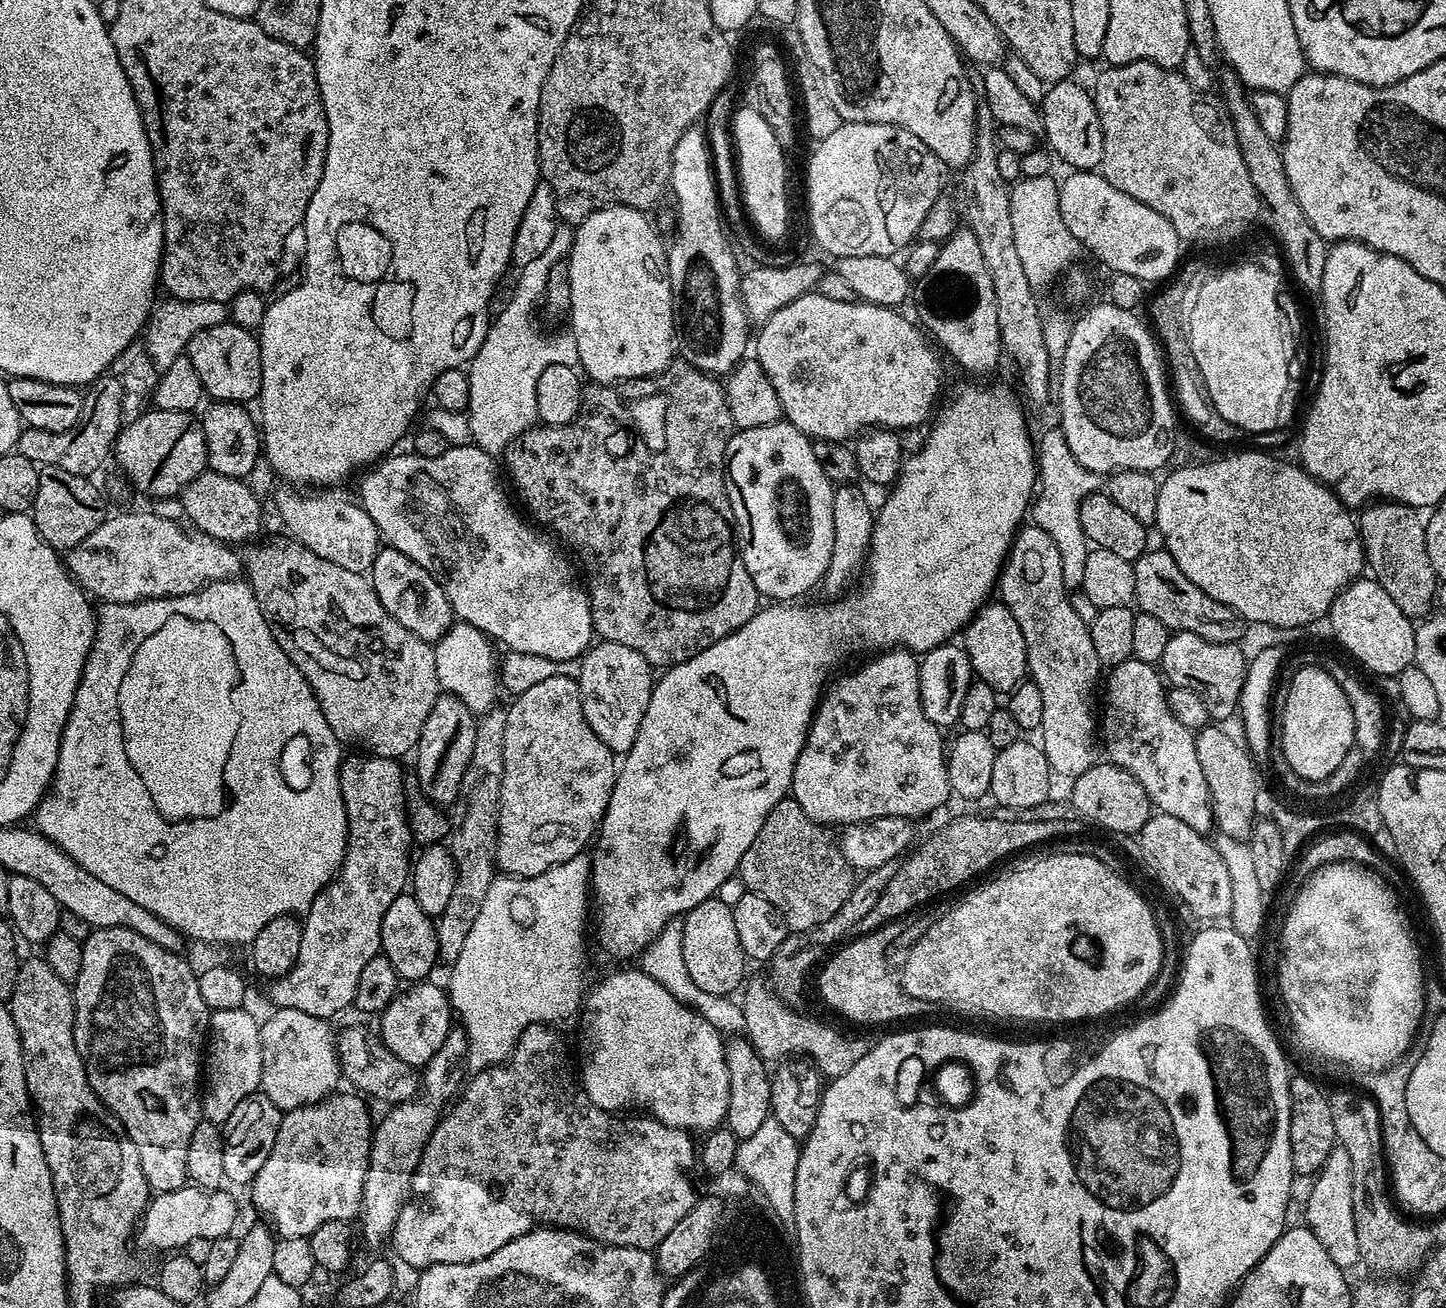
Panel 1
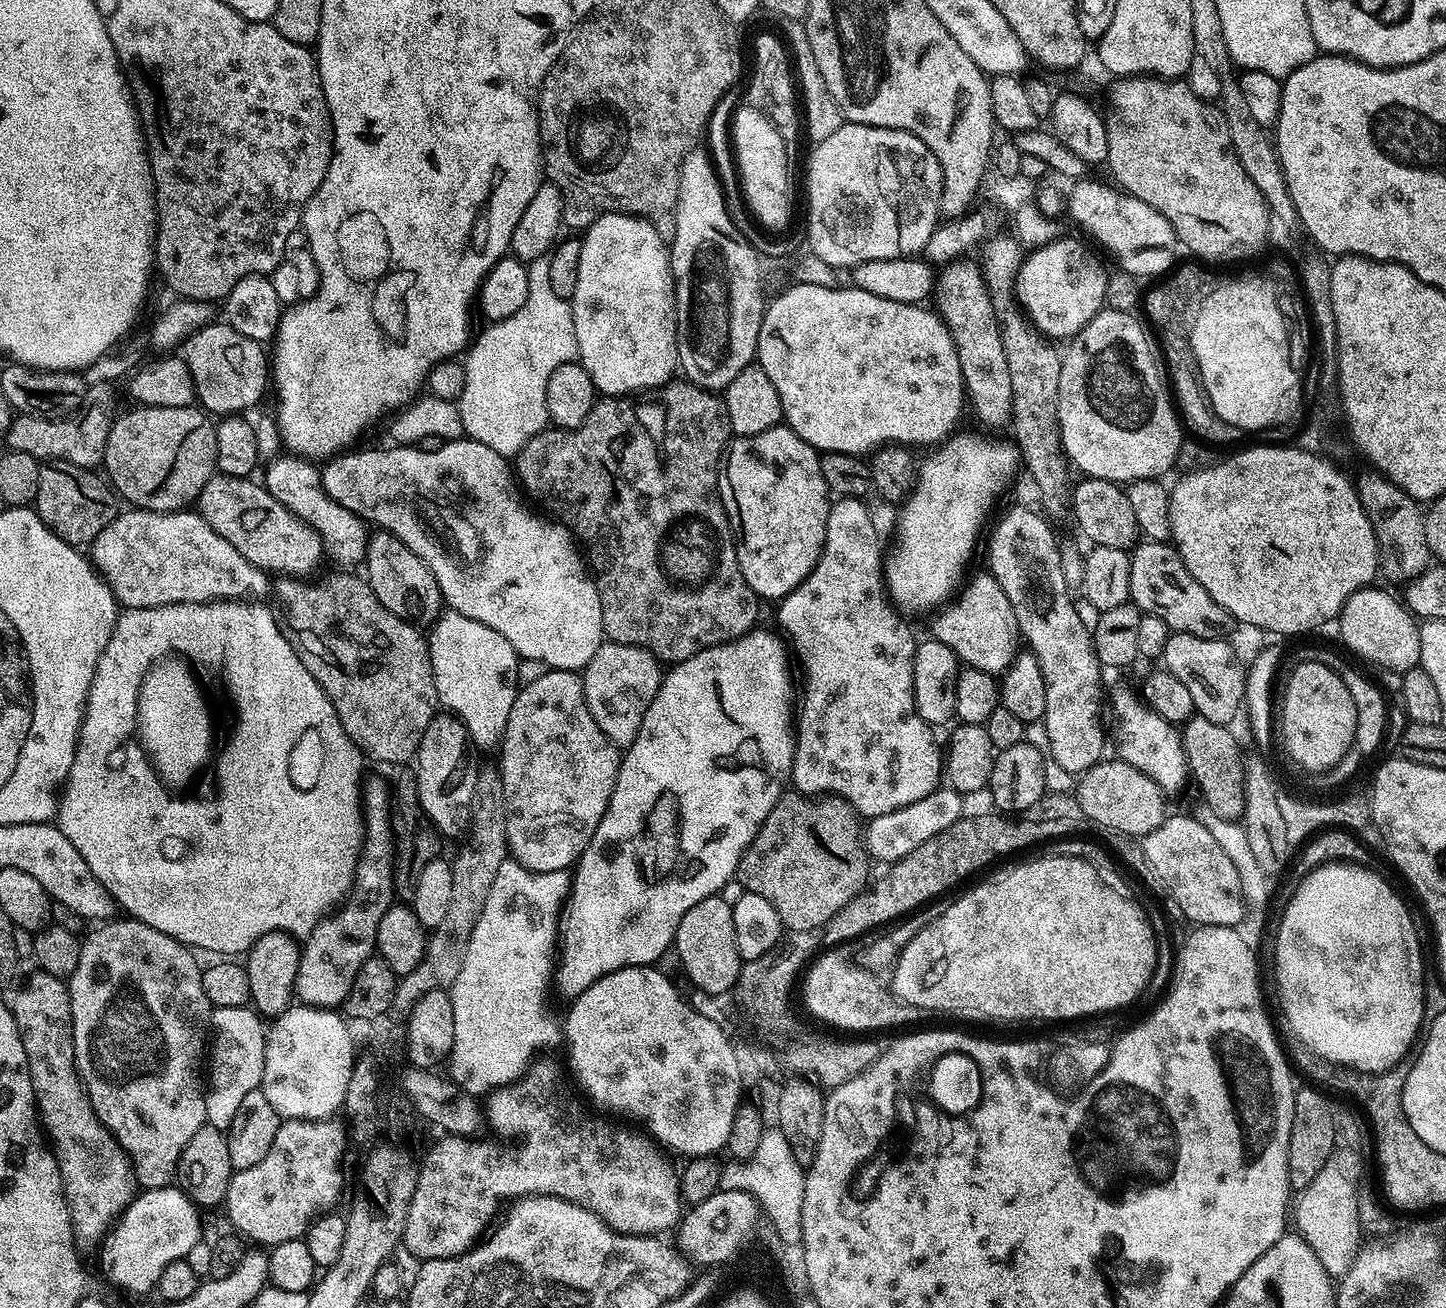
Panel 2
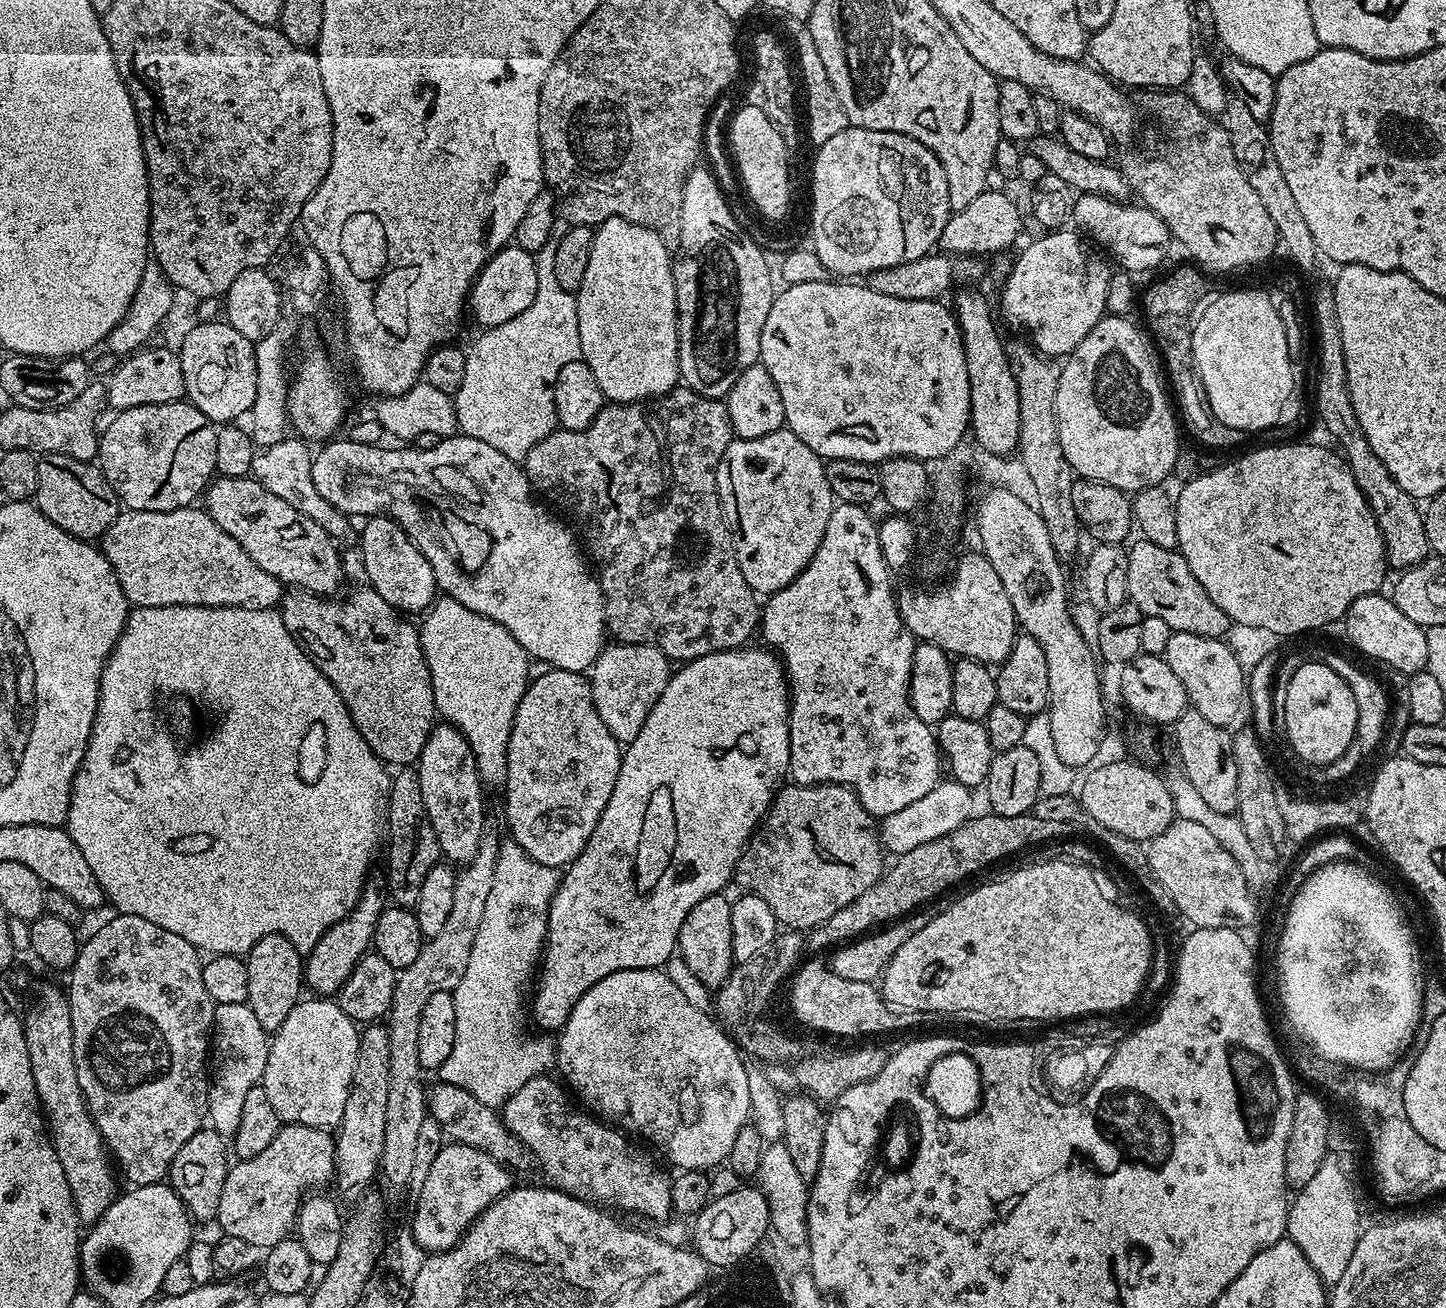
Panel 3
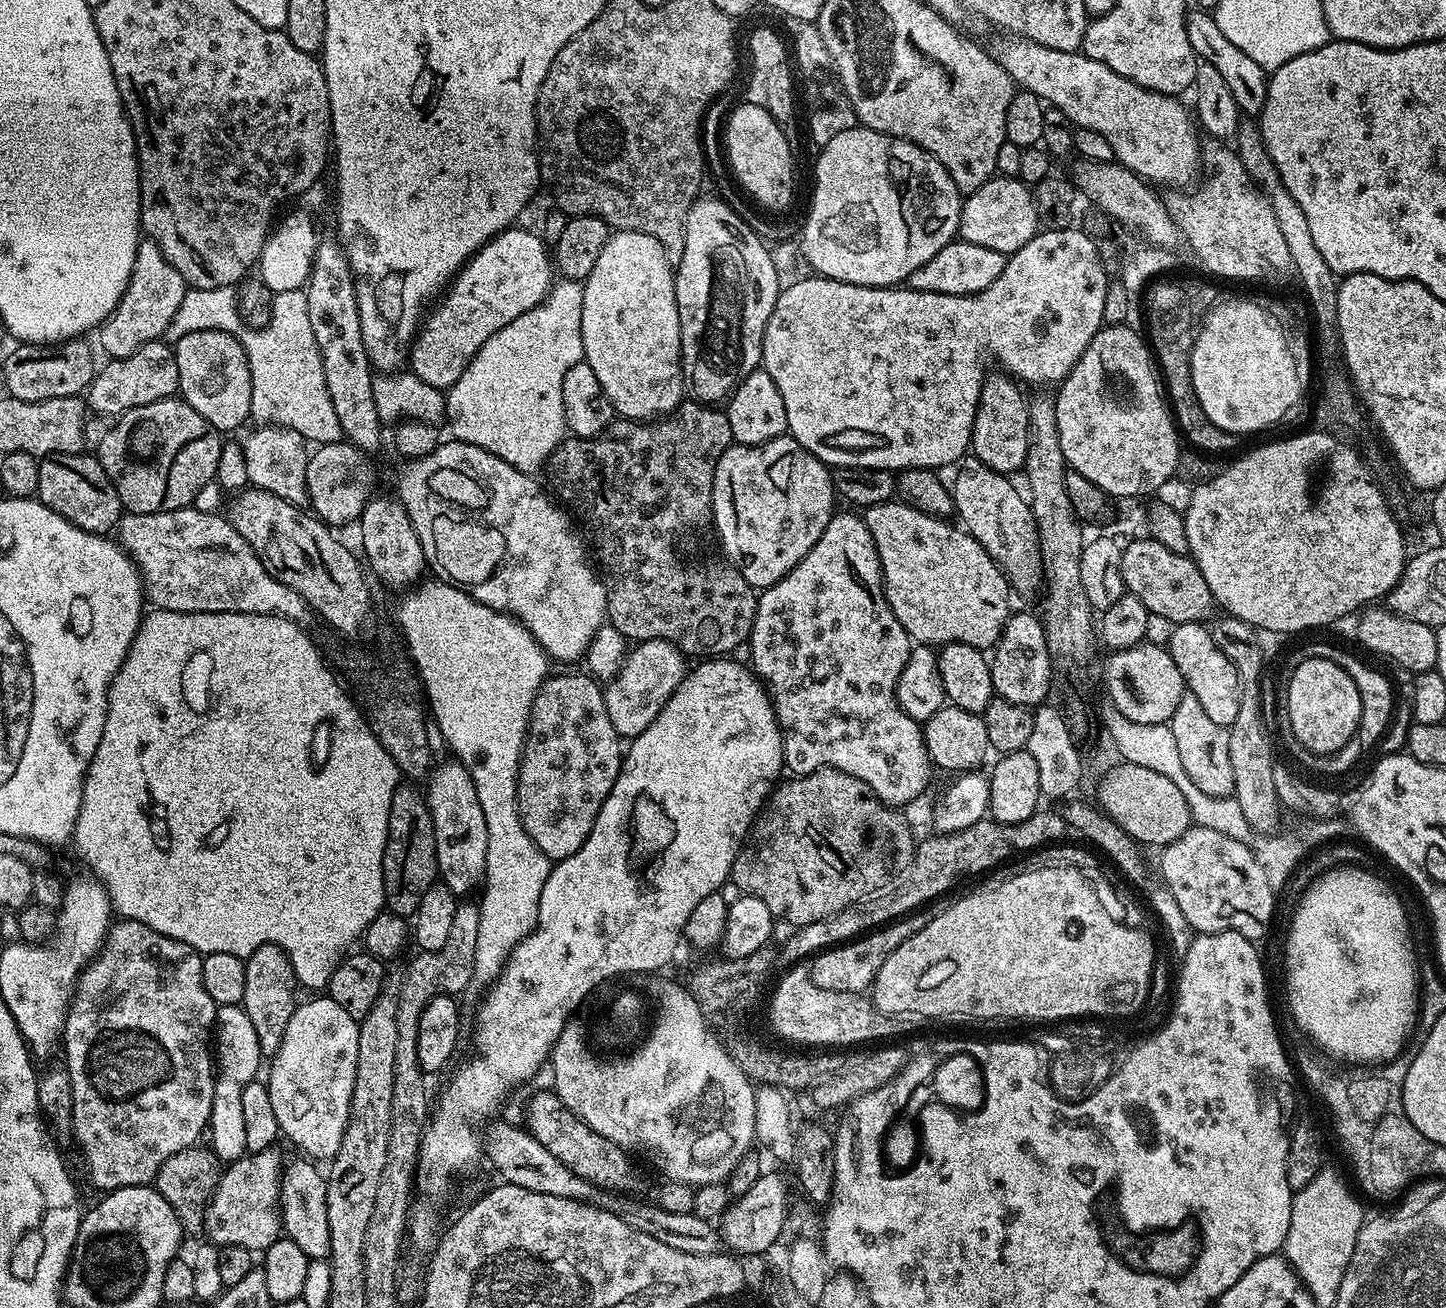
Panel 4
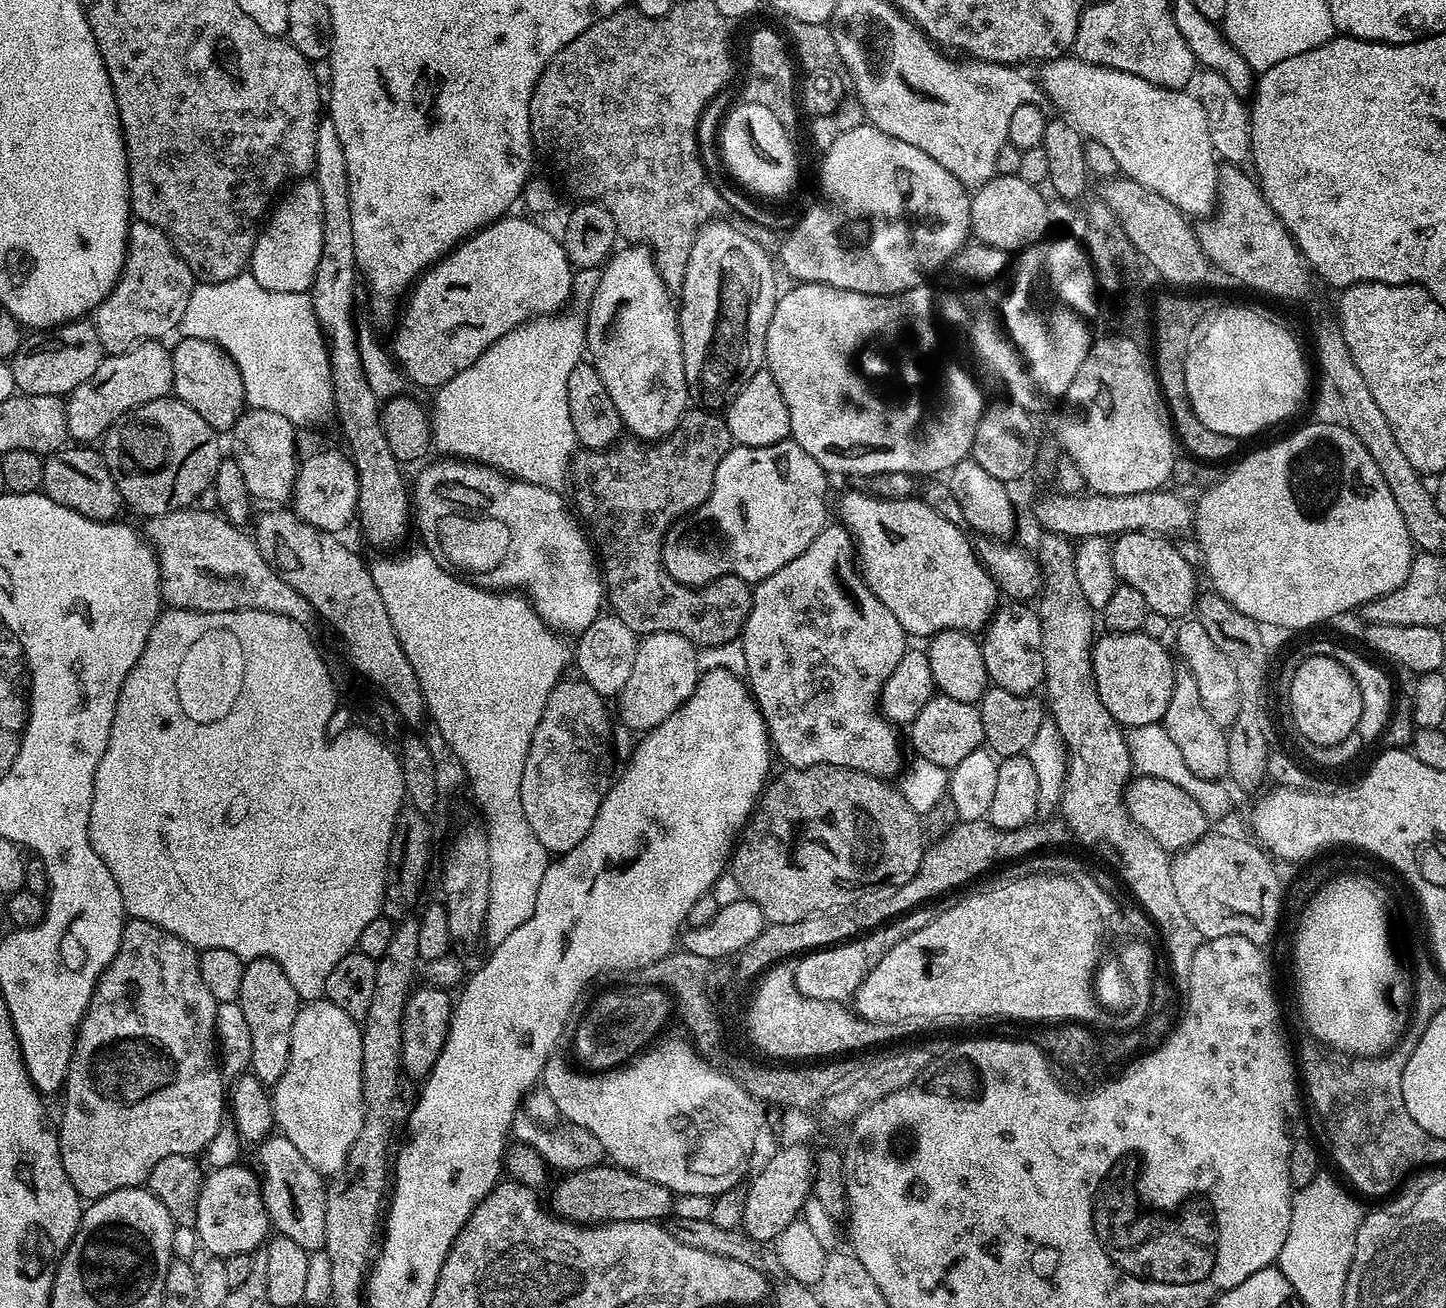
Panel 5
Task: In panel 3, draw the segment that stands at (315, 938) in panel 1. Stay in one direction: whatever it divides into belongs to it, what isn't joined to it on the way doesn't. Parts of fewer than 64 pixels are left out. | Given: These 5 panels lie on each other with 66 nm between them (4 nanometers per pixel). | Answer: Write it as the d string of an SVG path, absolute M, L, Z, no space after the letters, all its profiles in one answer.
M366 886L361 890L355 906L343 916L335 926L328 928L322 938L314 946L314 950L307 953L304 979L307 987L312 987L317 997L332 998L343 988L350 978L354 966L364 957L365 952L373 947L374 930L378 926L378 918L386 907L386 892L383 887L372 888Z

